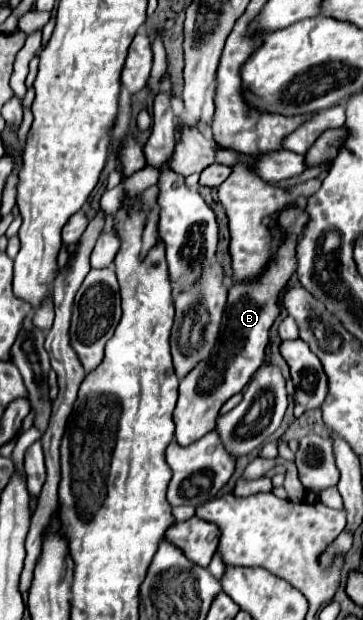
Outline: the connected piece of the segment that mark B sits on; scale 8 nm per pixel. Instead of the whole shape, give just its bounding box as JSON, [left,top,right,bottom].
[174,207,308,447]

